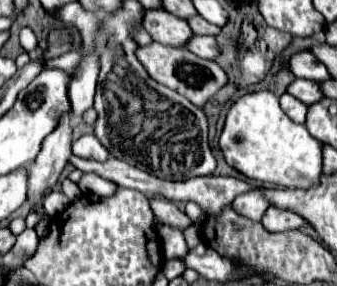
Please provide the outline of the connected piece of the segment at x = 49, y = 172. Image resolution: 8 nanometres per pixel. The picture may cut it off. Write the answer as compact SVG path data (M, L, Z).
M63 115L59 127L43 141L43 149L29 165L29 193L31 213L43 207L45 195L55 189L59 177L71 157L71 125L69 115Z

